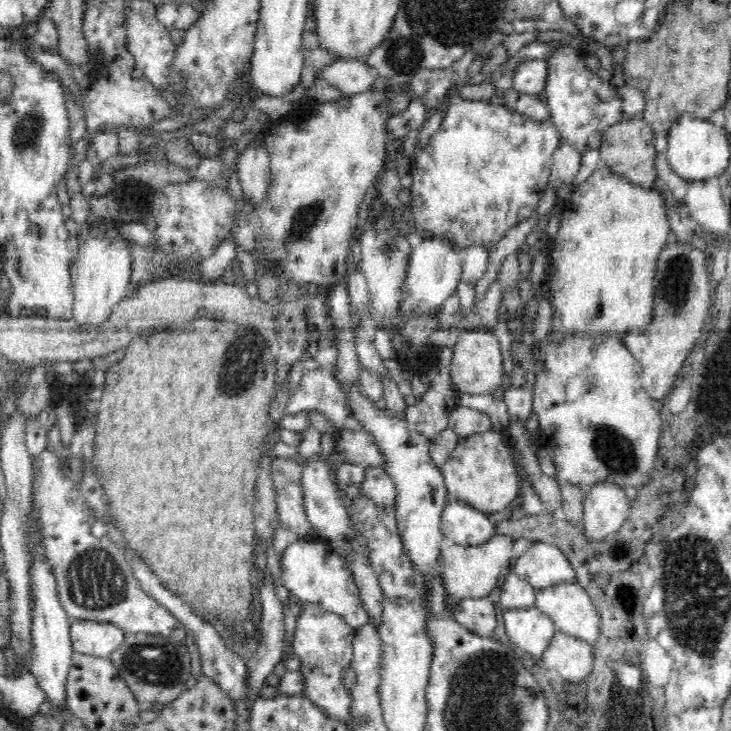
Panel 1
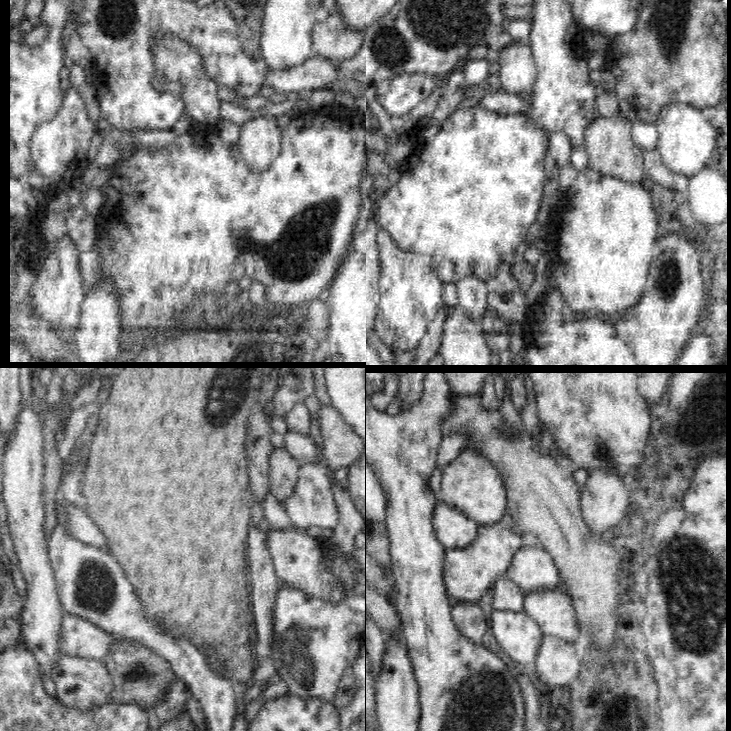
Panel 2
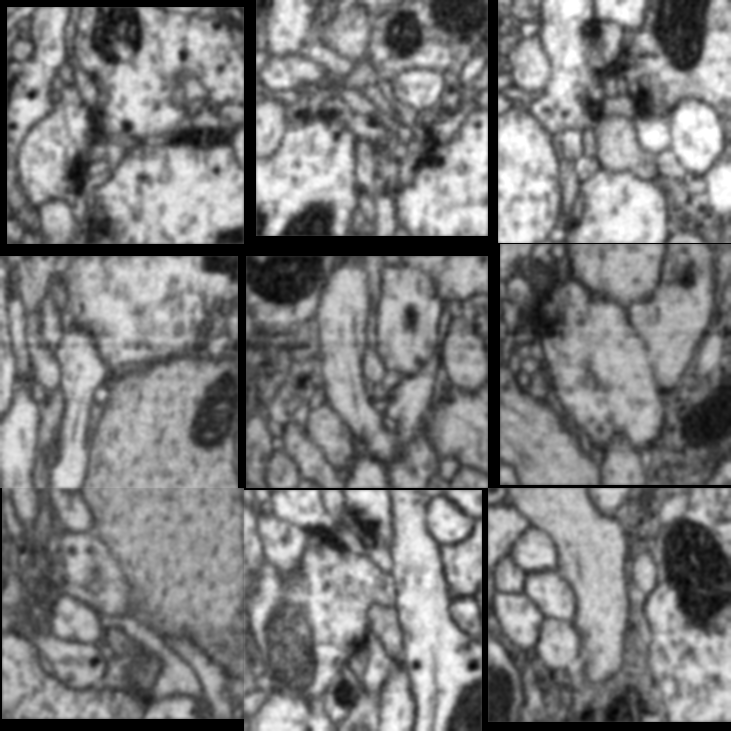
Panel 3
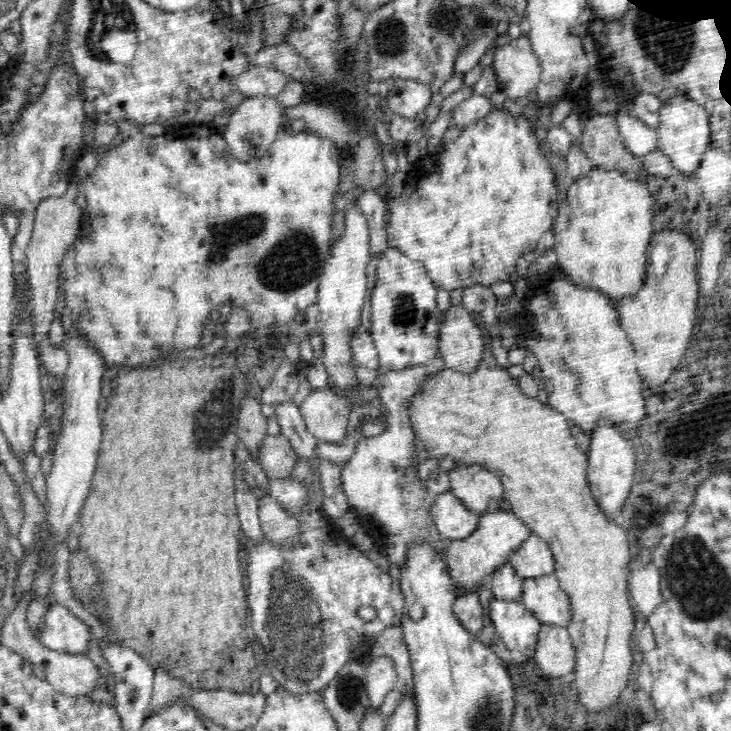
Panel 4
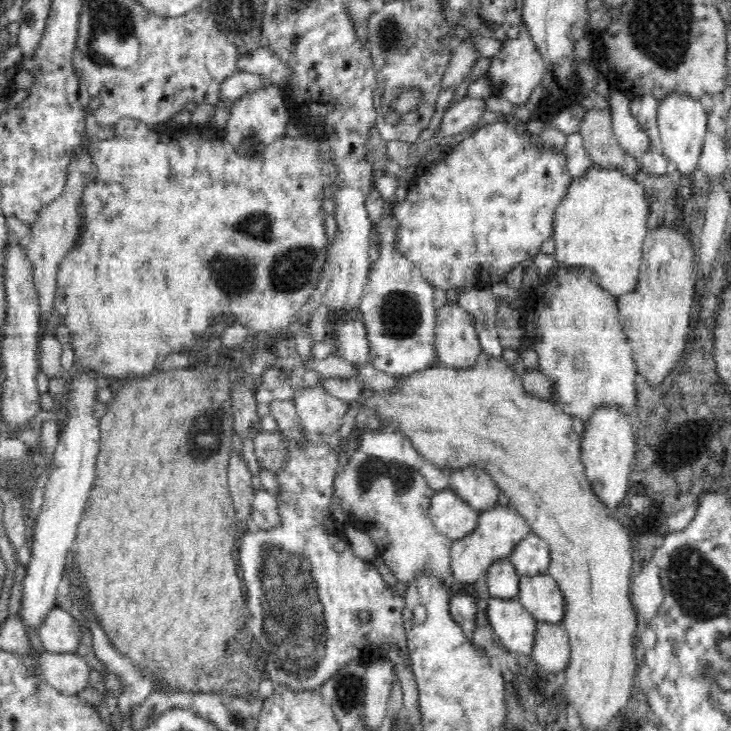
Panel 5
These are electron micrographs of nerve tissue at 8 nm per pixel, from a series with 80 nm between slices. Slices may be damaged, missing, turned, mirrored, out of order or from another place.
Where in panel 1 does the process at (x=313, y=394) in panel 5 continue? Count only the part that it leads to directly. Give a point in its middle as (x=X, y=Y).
(x=353, y=447)

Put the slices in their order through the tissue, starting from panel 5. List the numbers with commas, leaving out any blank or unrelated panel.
5, 4, 3, 2, 1

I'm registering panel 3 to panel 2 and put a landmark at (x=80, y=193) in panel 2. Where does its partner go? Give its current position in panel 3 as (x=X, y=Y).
(x=78, y=203)

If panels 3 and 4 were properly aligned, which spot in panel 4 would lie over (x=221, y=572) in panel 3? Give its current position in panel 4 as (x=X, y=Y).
(x=219, y=585)

